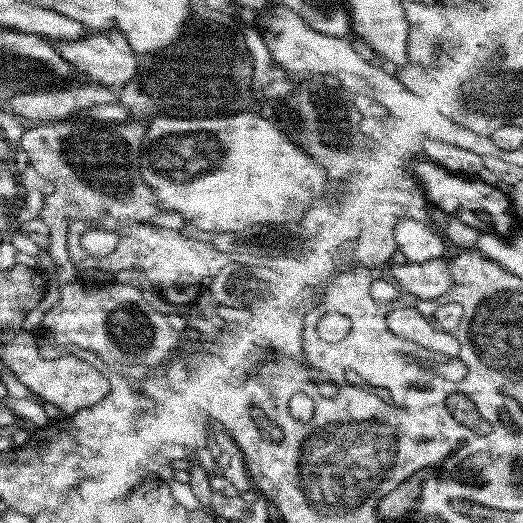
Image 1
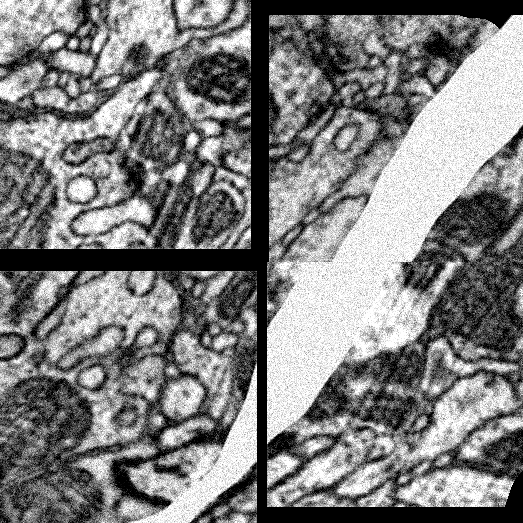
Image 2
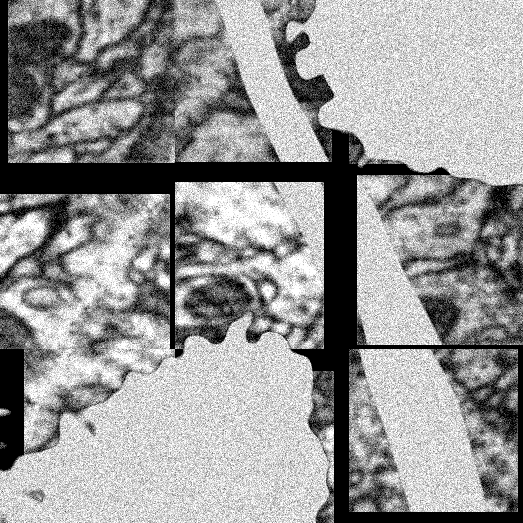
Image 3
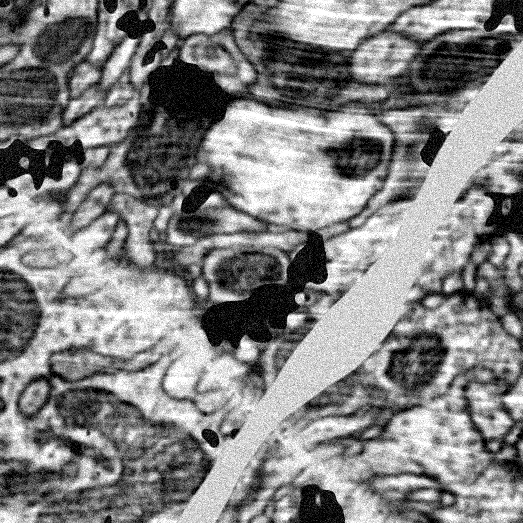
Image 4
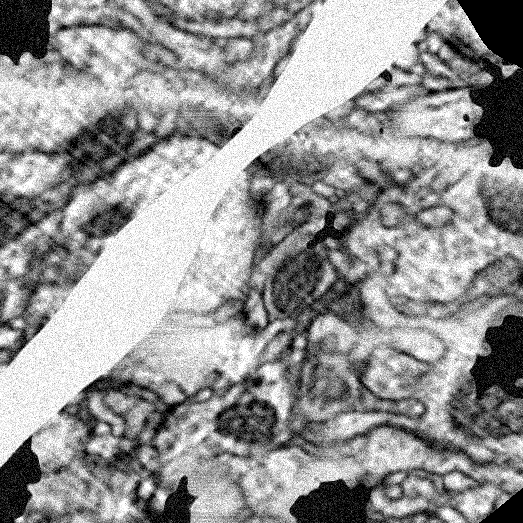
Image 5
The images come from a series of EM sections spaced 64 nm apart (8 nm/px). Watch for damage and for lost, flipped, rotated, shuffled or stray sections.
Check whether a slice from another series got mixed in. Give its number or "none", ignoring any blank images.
none

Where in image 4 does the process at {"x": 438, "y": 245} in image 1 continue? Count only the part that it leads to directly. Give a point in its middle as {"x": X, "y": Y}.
{"x": 98, "y": 232}

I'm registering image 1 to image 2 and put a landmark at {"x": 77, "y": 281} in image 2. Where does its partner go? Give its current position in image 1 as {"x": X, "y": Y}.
{"x": 369, "y": 383}

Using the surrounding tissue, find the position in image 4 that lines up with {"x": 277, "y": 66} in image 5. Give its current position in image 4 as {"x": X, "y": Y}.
{"x": 101, "y": 148}

